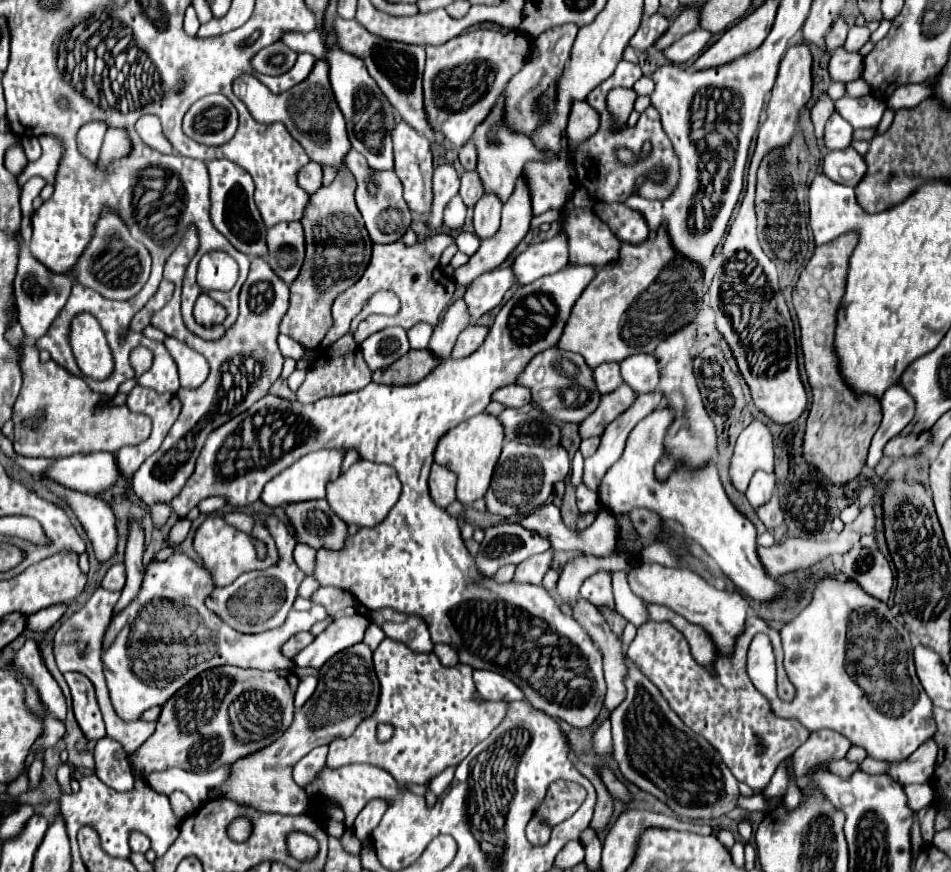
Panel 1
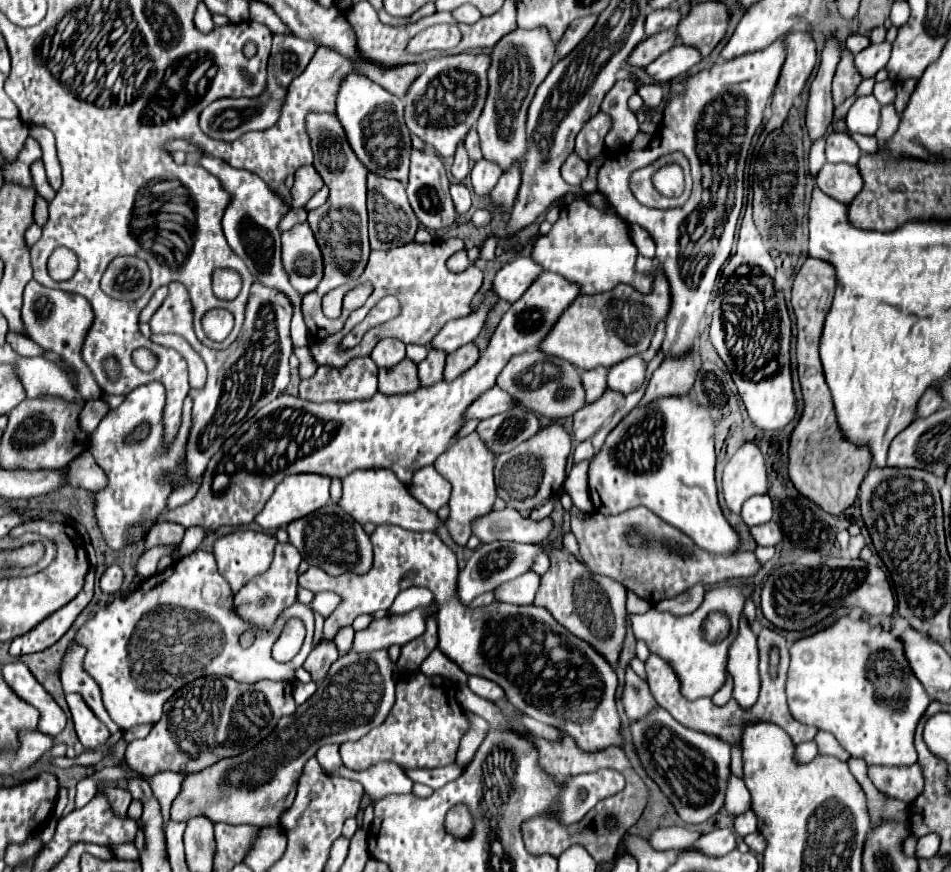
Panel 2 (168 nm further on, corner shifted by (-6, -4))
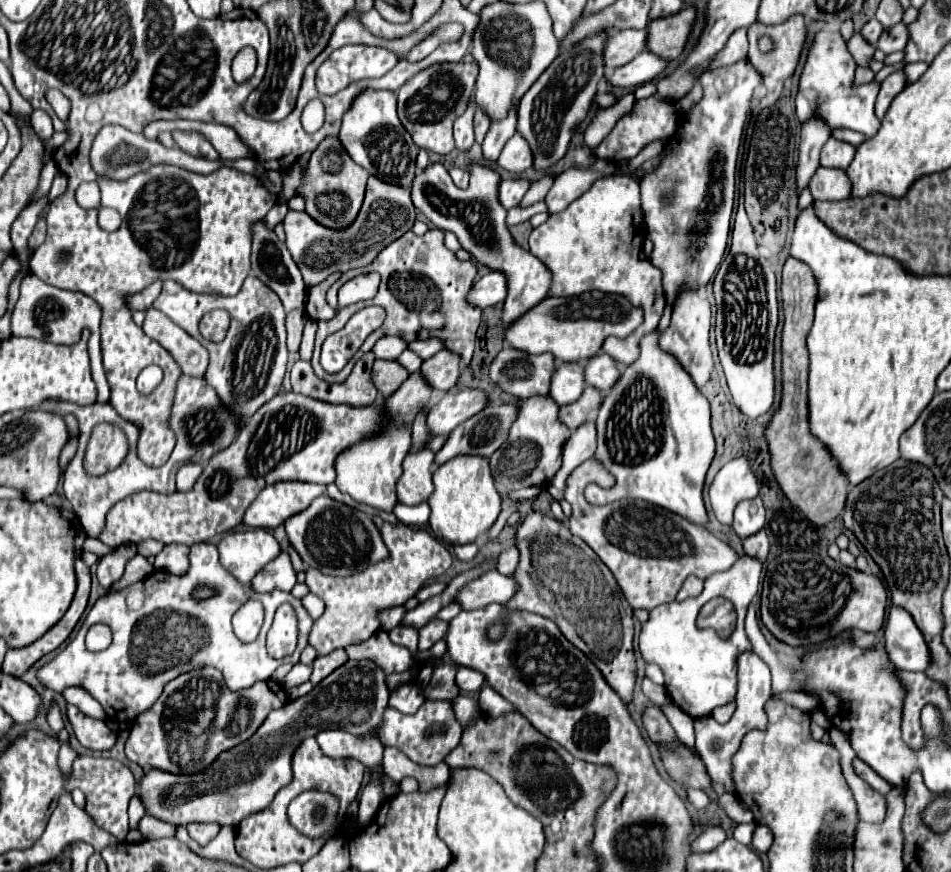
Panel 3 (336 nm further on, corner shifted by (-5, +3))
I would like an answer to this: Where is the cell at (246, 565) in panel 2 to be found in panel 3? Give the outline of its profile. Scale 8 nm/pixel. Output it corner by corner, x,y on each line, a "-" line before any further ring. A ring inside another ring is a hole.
252,529
244,533
226,533
218,545
220,563
240,581
250,583
276,555
280,545
266,529

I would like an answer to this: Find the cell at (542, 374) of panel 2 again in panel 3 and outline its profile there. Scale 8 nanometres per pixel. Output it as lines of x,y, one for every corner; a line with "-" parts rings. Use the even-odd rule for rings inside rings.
504,347
490,365
490,379
512,397
548,395
554,367
550,353
530,355

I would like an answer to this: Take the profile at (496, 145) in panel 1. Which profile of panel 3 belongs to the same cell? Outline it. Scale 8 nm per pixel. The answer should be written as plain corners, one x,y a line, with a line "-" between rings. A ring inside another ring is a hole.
502,1
486,5
480,11
480,21
474,31
470,53
480,67
474,91
476,101
490,119
502,119
558,55
558,39
554,39
552,19
546,11
546,5
510,5

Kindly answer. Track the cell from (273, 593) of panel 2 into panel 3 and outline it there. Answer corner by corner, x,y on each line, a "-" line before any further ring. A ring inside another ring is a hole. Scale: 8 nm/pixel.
284,551
252,579
254,591
260,591
260,593
268,593
274,589
292,591
294,585
296,585
296,571
290,563
288,553

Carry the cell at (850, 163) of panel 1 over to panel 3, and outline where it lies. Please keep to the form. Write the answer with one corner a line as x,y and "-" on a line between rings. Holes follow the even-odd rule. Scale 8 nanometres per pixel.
820,167
808,185
814,201
842,201
850,195
850,179
840,169

